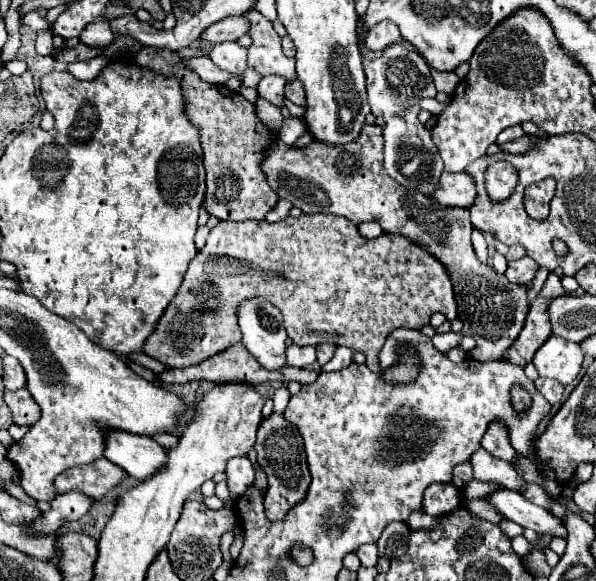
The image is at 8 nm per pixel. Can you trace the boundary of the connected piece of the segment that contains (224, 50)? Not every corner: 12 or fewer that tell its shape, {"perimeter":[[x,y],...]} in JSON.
{"perimeter":[[231,43],[215,45],[209,57],[231,73],[223,85],[239,91],[247,69],[247,49]]}

